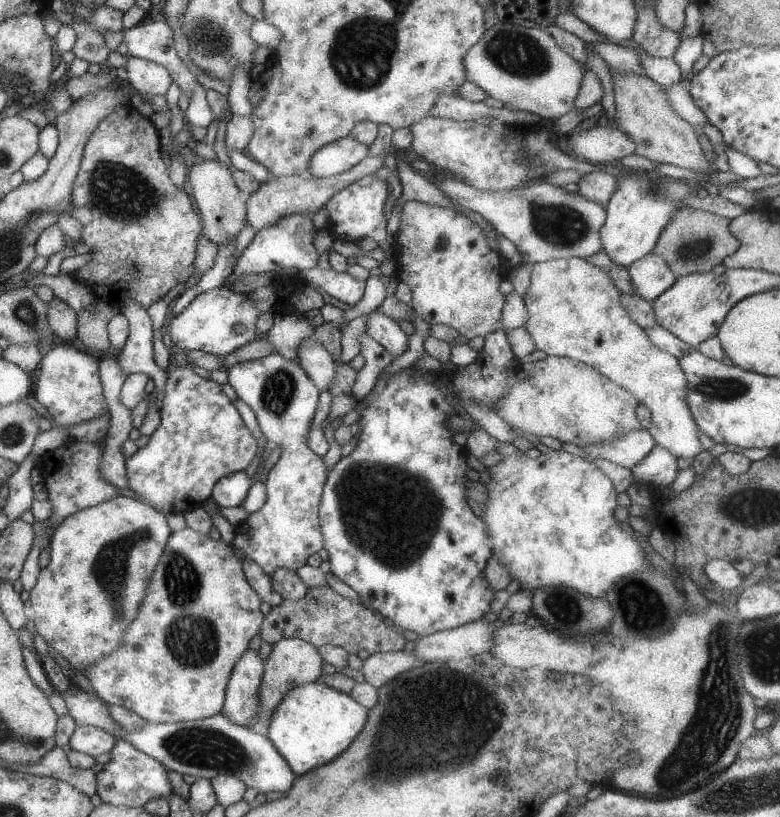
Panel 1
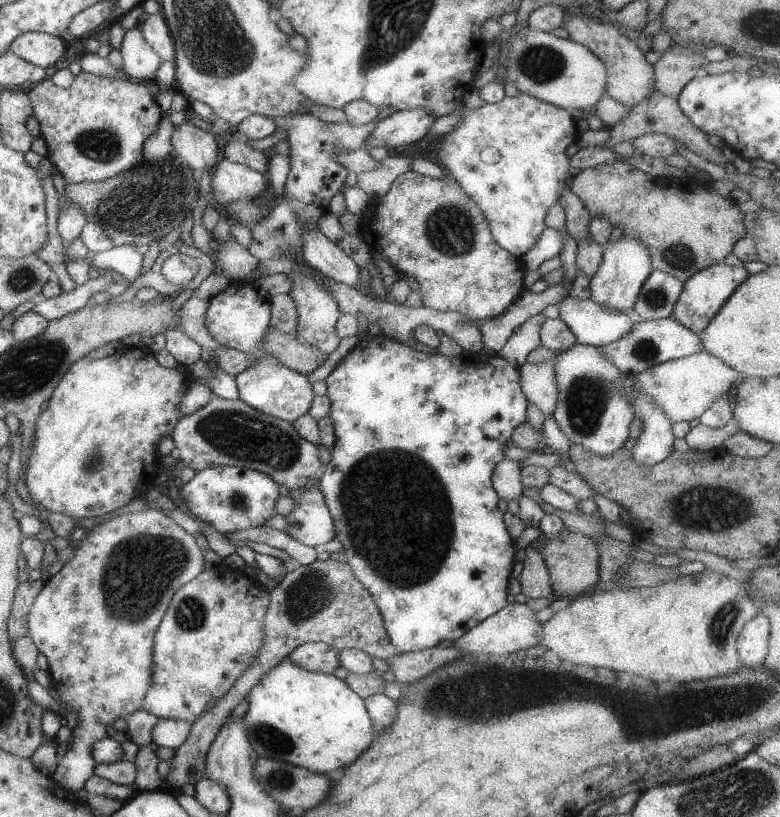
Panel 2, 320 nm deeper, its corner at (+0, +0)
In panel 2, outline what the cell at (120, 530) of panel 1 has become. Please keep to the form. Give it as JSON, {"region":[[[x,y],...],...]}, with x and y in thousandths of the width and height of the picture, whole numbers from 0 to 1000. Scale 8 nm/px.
{"region":[[[190,623],[179,627],[158,629],[147,634],[142,634],[131,641],[118,645],[112,651],[112,656],[95,666],[94,681],[83,689],[78,696],[68,705],[59,709],[47,726],[35,755],[35,766],[37,781],[45,787],[49,798],[53,798],[59,805],[60,824],[64,829],[64,837],[71,847],[77,852],[78,859],[85,867],[90,867],[99,876],[97,889],[90,894],[92,908],[87,916],[77,920],[74,934],[69,946],[64,950],[65,955],[83,966],[88,972],[95,972],[108,965],[108,957],[119,949],[119,939],[123,933],[115,922],[115,913],[127,905],[137,901],[135,898],[135,889],[144,889],[151,881],[159,881],[169,871],[173,871],[181,864],[181,858],[192,838],[194,827],[194,799],[196,791],[196,780],[200,775],[204,760],[209,756],[210,749],[215,743],[219,729],[227,720],[233,715],[242,712],[249,705],[253,705],[262,696],[262,683],[259,674],[255,673],[247,656],[240,654],[221,635],[210,632],[201,623]]]}

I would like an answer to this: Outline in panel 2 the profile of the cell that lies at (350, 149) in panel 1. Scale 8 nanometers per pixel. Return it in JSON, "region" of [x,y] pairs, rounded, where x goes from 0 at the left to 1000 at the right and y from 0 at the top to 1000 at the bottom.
{"region":[[[544,132],[506,136],[481,153],[465,179],[487,179],[500,185],[509,179],[524,180],[549,163],[558,146]]]}

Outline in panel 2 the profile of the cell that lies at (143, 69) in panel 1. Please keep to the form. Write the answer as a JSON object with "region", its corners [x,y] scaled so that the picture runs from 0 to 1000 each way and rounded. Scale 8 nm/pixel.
{"region":[[[178,31],[159,39],[151,61],[156,71],[155,83],[164,91],[165,97],[194,105],[206,73],[186,51]]]}

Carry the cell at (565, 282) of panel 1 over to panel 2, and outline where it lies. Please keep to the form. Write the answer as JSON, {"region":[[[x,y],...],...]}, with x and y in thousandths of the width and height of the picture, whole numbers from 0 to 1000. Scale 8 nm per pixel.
{"region":[[[904,428],[837,447],[810,463],[814,475],[837,488],[860,518],[876,515],[883,518],[887,513],[895,512],[904,499],[912,497],[919,485],[938,482],[951,464],[941,450],[932,448]]]}

